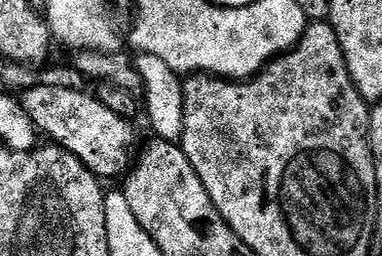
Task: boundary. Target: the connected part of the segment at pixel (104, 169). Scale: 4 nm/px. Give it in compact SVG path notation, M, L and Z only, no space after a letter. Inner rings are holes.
M49 85L30 88L23 92L22 106L24 112L30 117L33 127L45 140L51 141L55 146L60 147L63 151L68 151L93 175L101 180L107 181L117 175L123 176L129 170L130 159L128 163L128 150L132 147L136 135L132 132L132 127L116 111L111 111L108 107L103 107L94 96L90 95L87 90L75 92L74 89L51 88Z

